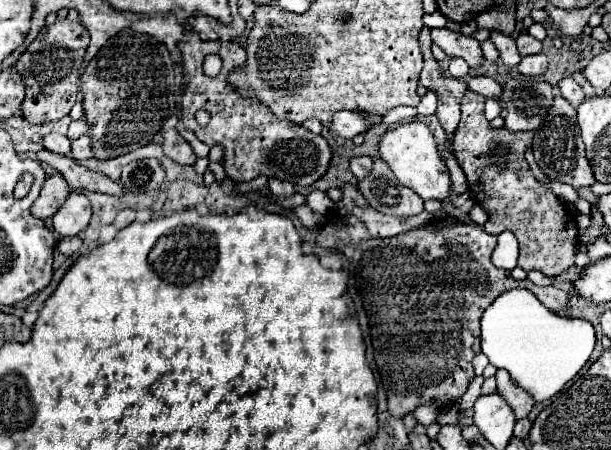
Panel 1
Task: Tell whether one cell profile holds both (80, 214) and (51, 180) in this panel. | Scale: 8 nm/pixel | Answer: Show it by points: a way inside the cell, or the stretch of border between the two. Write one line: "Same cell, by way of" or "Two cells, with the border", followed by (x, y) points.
Two cells, with the border (52, 218), (52, 215), (56, 213), (56, 211), (62, 206), (62, 203), (64, 203), (65, 198), (71, 193), (71, 190)

